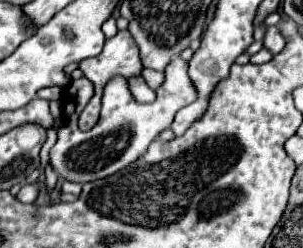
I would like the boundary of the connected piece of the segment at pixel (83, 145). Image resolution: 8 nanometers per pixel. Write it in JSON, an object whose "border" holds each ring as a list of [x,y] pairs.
{"border":[[[183,58],[171,60],[165,70],[165,76],[167,76],[165,82],[157,88],[157,98],[149,104],[139,104],[131,96],[127,80],[123,76],[113,76],[109,80],[111,88],[107,88],[103,94],[101,118],[99,118],[97,126],[91,128],[89,132],[81,132],[77,126],[77,120],[79,120],[79,114],[83,112],[87,100],[93,94],[93,86],[85,76],[79,80],[73,80],[63,92],[63,114],[65,114],[67,122],[59,128],[59,138],[49,154],[51,164],[53,164],[55,172],[59,174],[59,178],[85,184],[85,182],[107,178],[107,176],[127,168],[129,164],[133,164],[137,158],[141,158],[147,152],[147,146],[165,128],[171,126],[177,110],[195,102],[195,98],[197,98],[197,90],[187,74],[187,62]]]}

